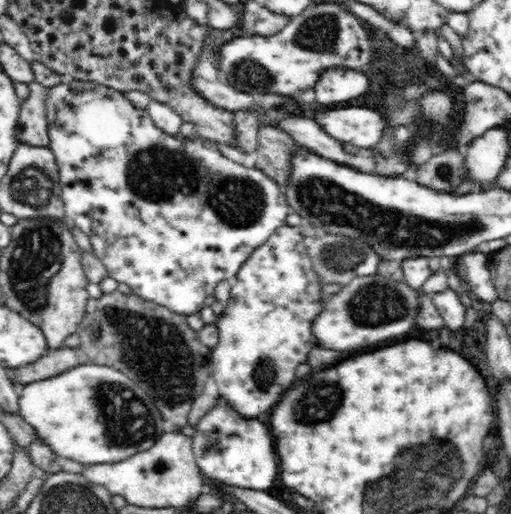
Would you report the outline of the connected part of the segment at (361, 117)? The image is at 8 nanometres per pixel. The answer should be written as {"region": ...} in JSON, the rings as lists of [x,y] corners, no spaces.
{"region":[[[343,108],[319,112],[317,124],[335,142],[349,142],[360,150],[369,150],[383,138],[386,121],[371,108]]]}

